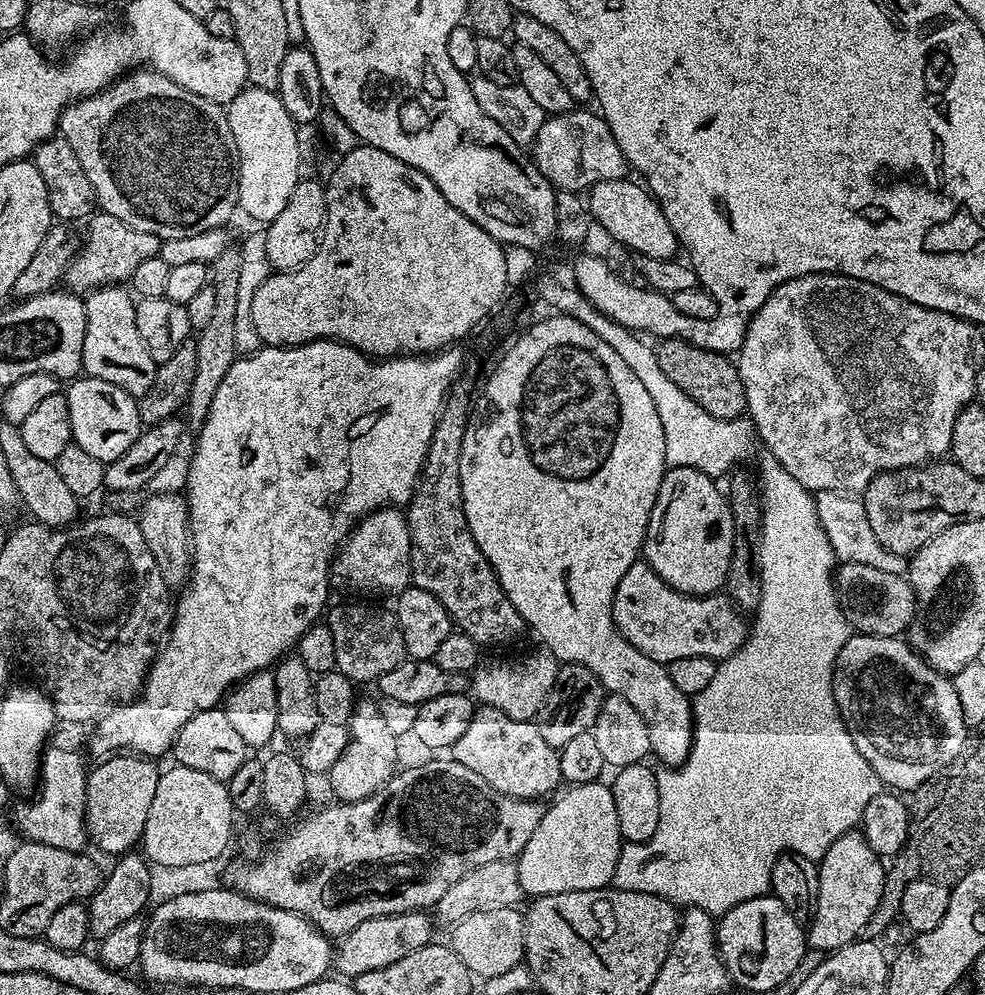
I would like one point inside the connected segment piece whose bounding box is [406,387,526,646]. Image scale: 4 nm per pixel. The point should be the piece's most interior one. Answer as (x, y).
(446, 562)

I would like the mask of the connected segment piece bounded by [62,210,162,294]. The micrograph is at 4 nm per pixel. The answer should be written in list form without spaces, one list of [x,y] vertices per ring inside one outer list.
[[[100,210],[87,221],[88,233],[83,234],[79,251],[64,272],[63,283],[77,294],[87,294],[94,288],[120,286],[131,281],[134,269],[146,258],[160,255],[161,241],[154,234],[134,230],[126,222],[118,222],[109,212]]]

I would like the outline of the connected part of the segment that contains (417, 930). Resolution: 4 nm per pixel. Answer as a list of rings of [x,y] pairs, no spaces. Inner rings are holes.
[[[424,910],[370,918],[362,922],[362,926],[347,932],[335,945],[335,971],[337,968],[341,977],[355,978],[358,974],[366,974],[366,970],[382,970],[382,966],[390,966],[390,962],[398,962],[398,958],[406,958],[406,954],[433,943],[432,924],[433,917]]]

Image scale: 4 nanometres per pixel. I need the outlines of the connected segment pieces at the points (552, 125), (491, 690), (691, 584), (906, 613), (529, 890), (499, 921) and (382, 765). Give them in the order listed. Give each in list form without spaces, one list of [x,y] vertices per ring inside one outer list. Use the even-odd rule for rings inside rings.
[[[573,110],[563,112],[560,116],[548,116],[530,145],[530,155],[536,161],[540,173],[553,188],[562,192],[583,193],[598,182],[625,179],[630,172],[622,146],[618,146],[618,138],[614,138],[603,115],[595,111],[584,111],[588,110]]]
[[[537,649],[514,658],[481,661],[470,678],[470,688],[473,688],[475,694],[473,697],[481,705],[502,710],[504,714],[515,720],[535,719],[553,686],[559,668],[556,657],[548,649]]]
[[[668,468],[644,535],[643,559],[683,596],[710,596],[727,585],[734,550],[732,505],[715,479],[693,468]]]
[[[841,563],[834,574],[836,595],[849,627],[859,635],[892,637],[907,631],[916,613],[916,596],[907,577],[890,574],[872,566]]]
[[[597,782],[595,784],[574,784],[567,790],[569,792],[561,791],[555,797],[557,800],[545,807],[542,822],[534,826],[534,834],[530,834],[530,842],[526,842],[526,846],[520,851],[515,861],[520,891],[525,897],[535,898],[574,890],[594,890],[613,883],[612,875],[620,857],[622,839],[612,789],[607,783]]]
[[[516,908],[475,912],[462,918],[451,929],[450,946],[466,962],[473,977],[491,978],[506,970],[521,967],[524,959],[524,916]]]
[[[375,699],[363,700],[353,707],[352,718],[347,723],[348,744],[343,754],[326,773],[326,780],[336,795],[333,797],[346,804],[375,796],[398,771],[396,756],[392,753],[394,737],[390,730],[386,730],[386,722],[380,717],[380,707]]]

